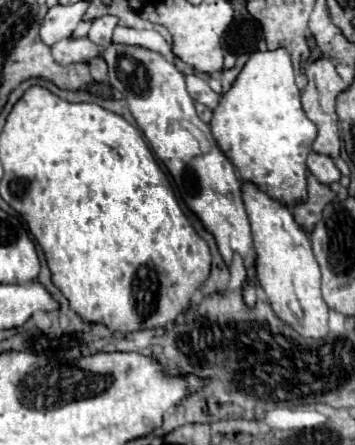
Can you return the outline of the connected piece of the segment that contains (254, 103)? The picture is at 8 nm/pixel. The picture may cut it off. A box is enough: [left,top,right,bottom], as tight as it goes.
[210,49,316,207]

